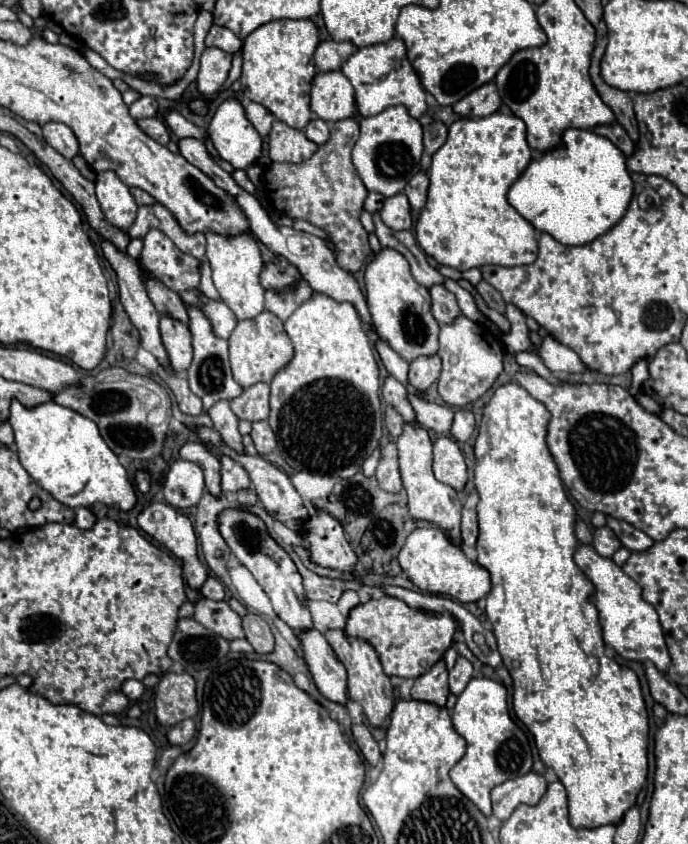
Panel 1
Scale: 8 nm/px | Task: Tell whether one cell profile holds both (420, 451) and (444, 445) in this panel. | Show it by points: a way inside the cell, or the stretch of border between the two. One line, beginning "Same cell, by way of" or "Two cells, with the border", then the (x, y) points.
Two cells, with the border (433, 443), (432, 469), (435, 478), (462, 494)

